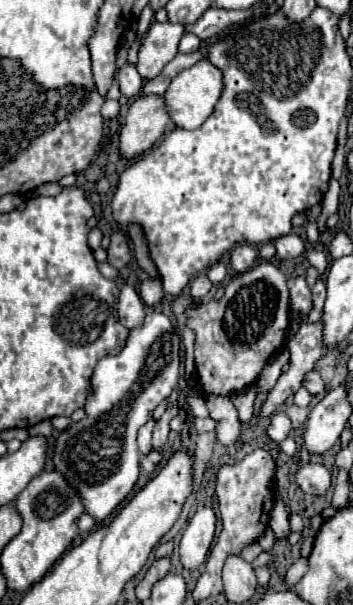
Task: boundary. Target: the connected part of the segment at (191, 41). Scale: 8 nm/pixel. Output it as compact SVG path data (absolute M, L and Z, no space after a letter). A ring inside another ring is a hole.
M192 32L184 34L182 40L180 40L180 46L178 46L180 52L194 52L194 50L198 50L198 48L200 48L200 40L198 40L198 36L194 36Z

